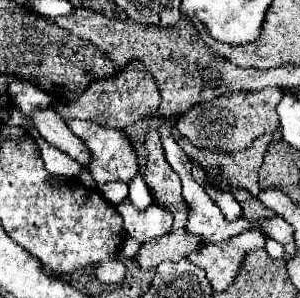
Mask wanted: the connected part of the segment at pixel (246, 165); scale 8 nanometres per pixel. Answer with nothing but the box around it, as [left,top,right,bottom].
[180,135,272,195]

